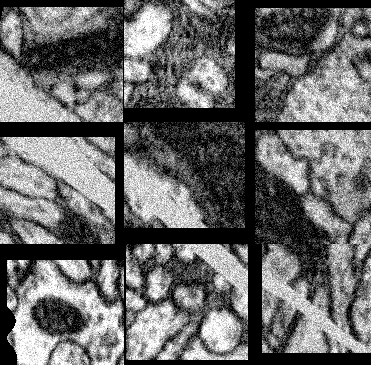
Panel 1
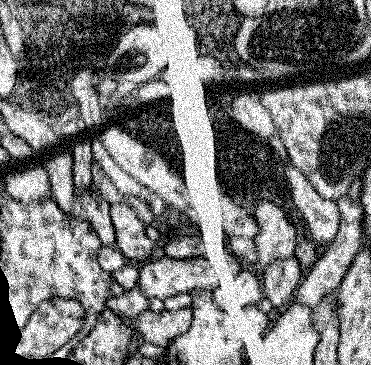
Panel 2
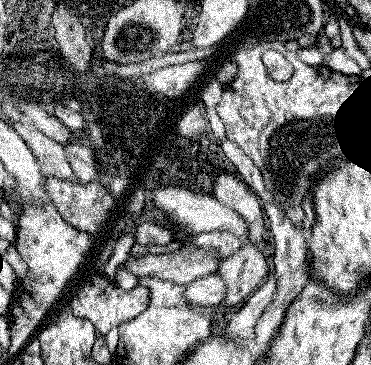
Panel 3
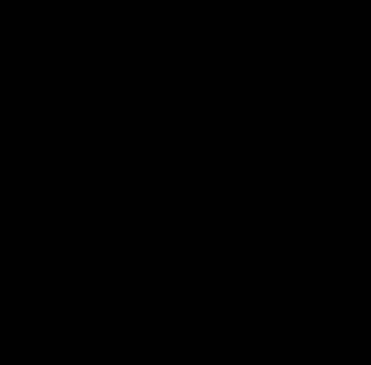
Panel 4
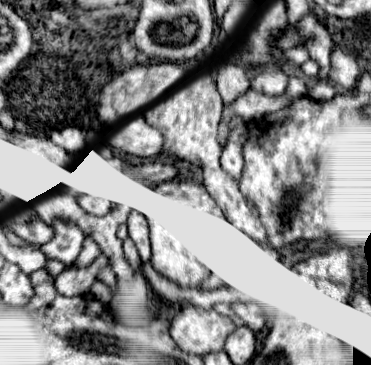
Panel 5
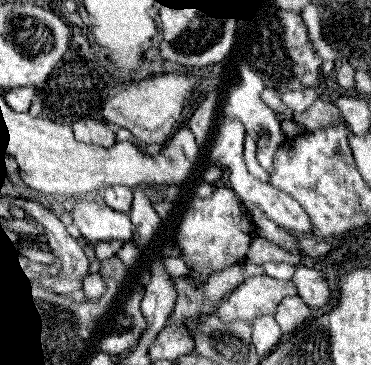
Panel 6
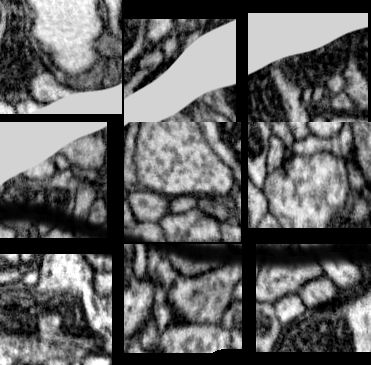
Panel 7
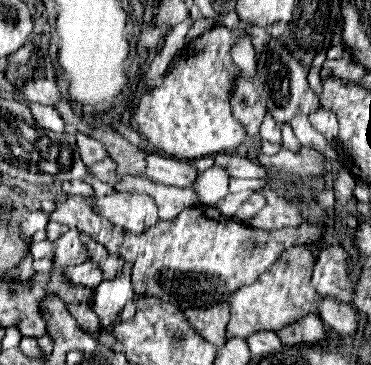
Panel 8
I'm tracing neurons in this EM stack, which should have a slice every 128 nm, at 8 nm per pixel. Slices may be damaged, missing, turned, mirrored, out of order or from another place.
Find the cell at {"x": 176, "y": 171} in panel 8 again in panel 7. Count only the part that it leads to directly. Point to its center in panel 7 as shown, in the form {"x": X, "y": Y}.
{"x": 148, "y": 206}

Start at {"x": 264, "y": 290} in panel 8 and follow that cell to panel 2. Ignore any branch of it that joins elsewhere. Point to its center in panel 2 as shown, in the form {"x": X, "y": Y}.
{"x": 165, "y": 278}

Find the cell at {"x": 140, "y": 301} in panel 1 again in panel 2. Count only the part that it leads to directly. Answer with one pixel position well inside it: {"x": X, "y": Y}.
{"x": 111, "y": 260}

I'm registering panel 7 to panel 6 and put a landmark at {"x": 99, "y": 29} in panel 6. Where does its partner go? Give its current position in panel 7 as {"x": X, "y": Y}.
{"x": 38, "y": 0}

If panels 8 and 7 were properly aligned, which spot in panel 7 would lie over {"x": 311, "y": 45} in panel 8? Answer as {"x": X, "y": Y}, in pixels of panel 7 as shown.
{"x": 299, "y": 79}

